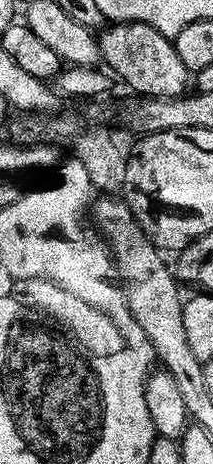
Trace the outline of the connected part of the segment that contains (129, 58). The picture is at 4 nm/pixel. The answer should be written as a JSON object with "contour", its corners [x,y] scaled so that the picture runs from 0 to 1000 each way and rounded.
{"contour":[[[521,47],[455,78],[474,134],[634,196],[634,207],[690,213],[831,213],[878,203],[901,155],[826,114],[803,78],[751,71],[690,50]]]}

